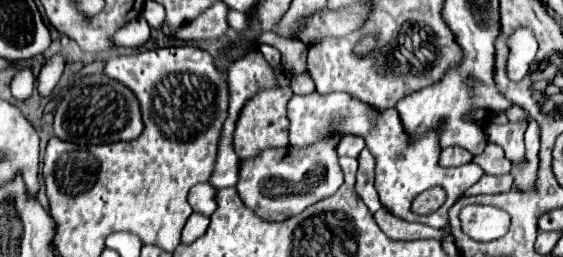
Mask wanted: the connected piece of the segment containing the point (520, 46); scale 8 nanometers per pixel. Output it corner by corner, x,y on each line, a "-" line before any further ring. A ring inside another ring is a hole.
516,28
508,36
508,60
506,60
506,70
508,78
512,82
520,82
522,76
528,74
530,62
534,60
538,52
538,42
532,34
530,28

